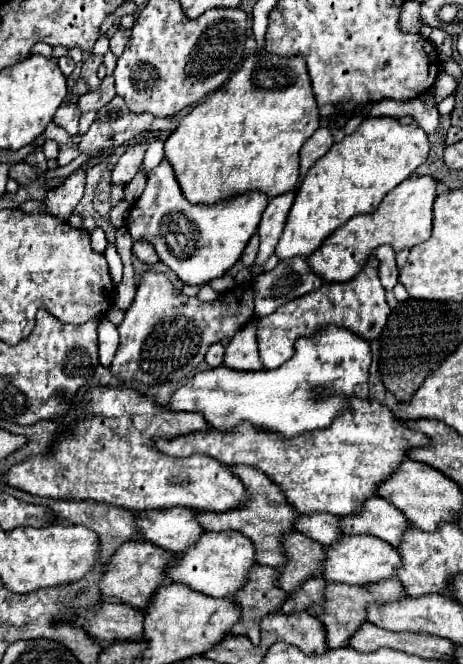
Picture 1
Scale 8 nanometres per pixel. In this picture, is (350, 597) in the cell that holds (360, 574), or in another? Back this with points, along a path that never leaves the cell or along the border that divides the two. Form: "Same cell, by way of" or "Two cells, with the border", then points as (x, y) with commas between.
Two cells, with the border (327, 583), (337, 582), (351, 584), (353, 585), (353, 587), (369, 587), (375, 586), (377, 583), (381, 583), (384, 580), (397, 579)

